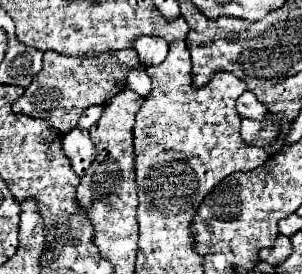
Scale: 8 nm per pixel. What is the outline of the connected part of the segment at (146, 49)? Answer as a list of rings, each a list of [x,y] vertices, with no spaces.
[[[140,36],[134,40],[134,50],[138,52],[142,66],[158,66],[164,62],[168,52],[168,42],[154,36]]]

